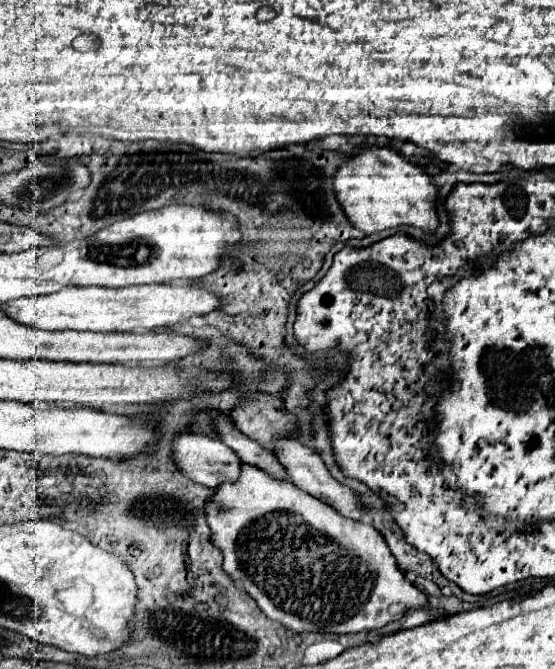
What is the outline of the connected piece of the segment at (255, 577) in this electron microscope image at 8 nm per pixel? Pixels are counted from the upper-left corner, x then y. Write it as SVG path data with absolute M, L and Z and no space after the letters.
M245 464L245 472L241 474L241 480L237 480L237 484L223 484L221 488L217 488L215 496L207 500L207 522L211 526L213 532L213 542L217 544L217 548L223 552L225 562L223 568L225 572L237 580L245 592L249 592L249 596L257 602L257 606L271 618L281 622L285 628L293 630L293 632L325 632L325 634L357 634L361 630L377 630L387 626L389 622L401 620L405 616L407 610L417 608L417 606L425 606L427 604L427 596L415 588L413 584L405 582L403 572L399 570L389 546L385 544L385 540L381 538L381 534L373 528L373 526L365 526L363 522L355 522L349 520L345 516L341 516L335 508L329 508L329 504L313 498L311 494L299 490L293 482L289 484L281 484L281 480L273 480L271 476L265 476L265 472L259 472L259 468L251 468L249 464Z

